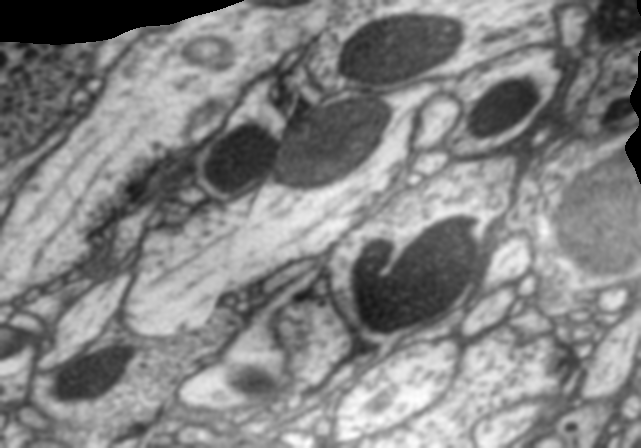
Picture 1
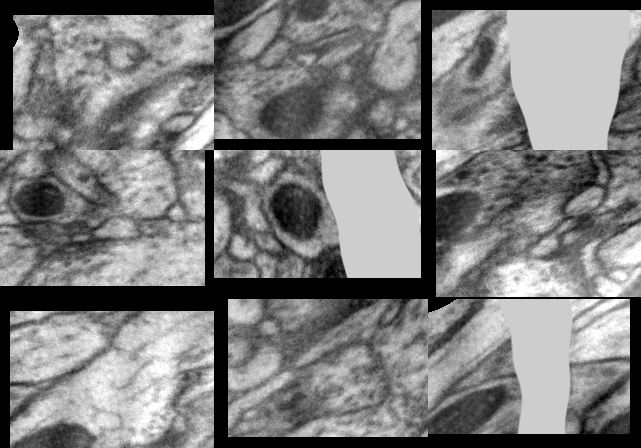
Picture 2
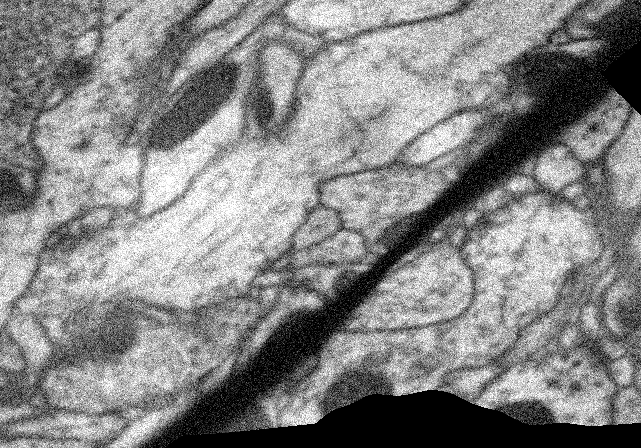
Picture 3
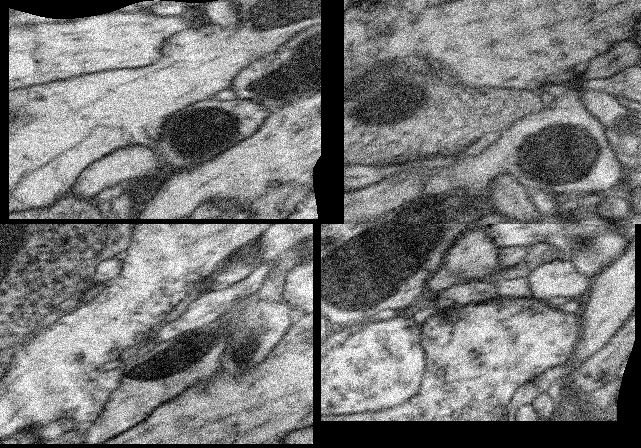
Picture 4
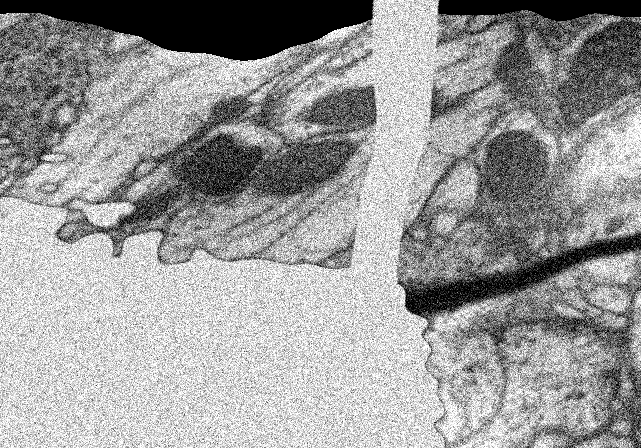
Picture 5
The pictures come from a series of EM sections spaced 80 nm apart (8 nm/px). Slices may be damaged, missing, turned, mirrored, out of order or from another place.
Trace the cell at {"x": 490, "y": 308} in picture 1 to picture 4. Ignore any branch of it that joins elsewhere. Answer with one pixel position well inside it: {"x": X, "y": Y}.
{"x": 473, "y": 257}

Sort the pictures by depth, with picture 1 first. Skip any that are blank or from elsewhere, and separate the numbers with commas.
1, 5, 4, 3, 2

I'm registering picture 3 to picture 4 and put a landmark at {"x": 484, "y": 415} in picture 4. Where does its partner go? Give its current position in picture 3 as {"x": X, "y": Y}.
{"x": 532, "y": 324}

